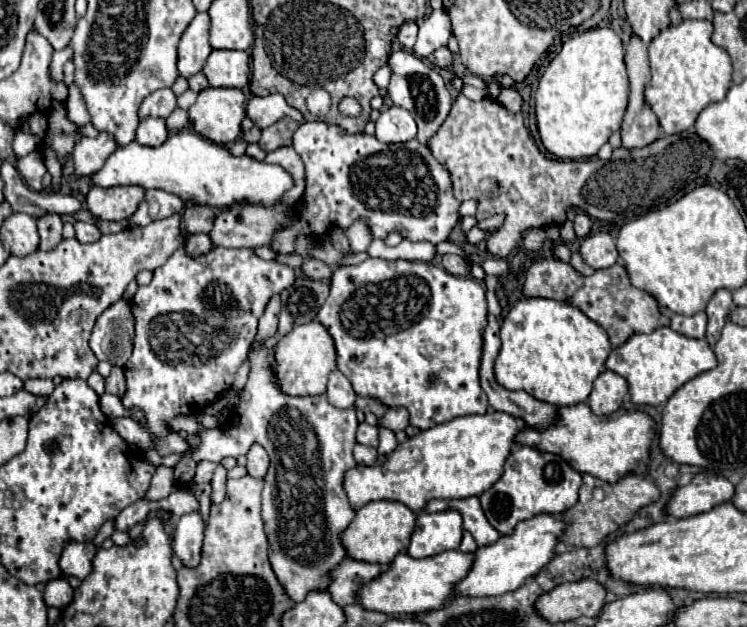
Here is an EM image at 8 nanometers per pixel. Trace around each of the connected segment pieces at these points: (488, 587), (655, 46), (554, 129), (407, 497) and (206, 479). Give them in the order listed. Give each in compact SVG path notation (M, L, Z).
M549 514L533 516L531 520L519 522L513 534L501 536L495 544L479 546L475 550L473 566L469 574L455 584L455 592L461 596L471 598L483 598L483 596L501 596L505 592L517 590L527 578L535 576L553 556L555 556L555 544L557 536L565 530L565 524Z
M685 20L679 26L669 26L649 44L651 80L645 86L645 102L659 118L665 134L689 130L699 112L713 102L723 100L731 88L731 58L711 42L713 26L707 20Z
M591 28L569 38L549 62L535 94L537 130L543 146L557 158L583 160L599 152L613 132L621 128L629 102L625 48L611 28Z
M495 410L483 416L453 418L397 444L395 452L381 458L385 462L377 460L375 466L357 464L349 468L345 472L343 490L353 510L359 510L371 500L397 500L413 512L421 512L433 498L479 496L503 474L503 462L509 456L515 434L523 426L525 422L521 418Z
M200 461L197 463L196 472L193 480L196 484L210 483L213 471L218 464L210 461Z

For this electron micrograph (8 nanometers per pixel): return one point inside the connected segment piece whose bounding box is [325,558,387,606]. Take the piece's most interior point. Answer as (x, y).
(345, 579)

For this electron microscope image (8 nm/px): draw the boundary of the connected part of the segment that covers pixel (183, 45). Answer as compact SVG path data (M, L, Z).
M199 12L183 32L179 42L179 76L191 78L193 74L201 72L211 50L213 48L209 44L209 16L205 12Z

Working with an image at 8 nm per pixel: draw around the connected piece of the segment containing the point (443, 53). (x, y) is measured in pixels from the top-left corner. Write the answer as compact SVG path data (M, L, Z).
M445 46L445 48L435 50L435 52L429 56L429 62L435 64L435 66L439 66L439 68L449 68L449 66L453 66L453 54L451 54L449 48Z

